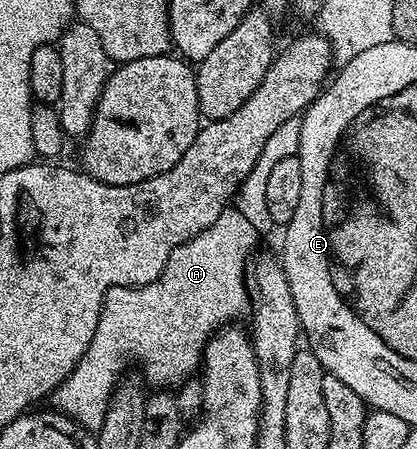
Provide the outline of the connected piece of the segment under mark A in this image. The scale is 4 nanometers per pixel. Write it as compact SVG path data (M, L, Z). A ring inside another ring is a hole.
M228 208L205 232L173 248L173 256L169 256L157 280L144 286L109 288L97 320L97 332L93 332L93 340L89 340L89 348L85 348L85 356L81 356L75 370L55 390L54 409L72 418L82 429L97 432L108 407L105 395L110 396L119 385L123 369L136 361L147 370L155 357L163 358L163 363L151 370L152 387L178 387L185 373L174 366L175 358L183 358L187 366L202 363L203 347L212 334L248 313L246 276L253 258L251 249L258 242L261 236L253 224L239 210ZM122 326L123 334L119 331Z

